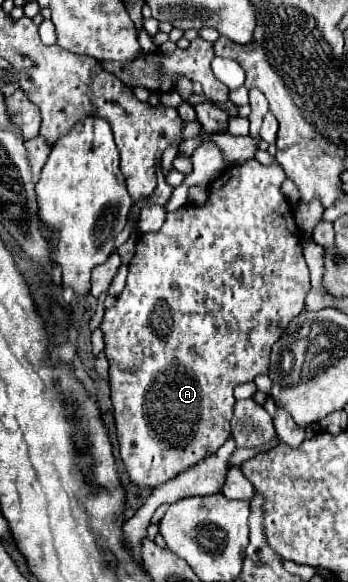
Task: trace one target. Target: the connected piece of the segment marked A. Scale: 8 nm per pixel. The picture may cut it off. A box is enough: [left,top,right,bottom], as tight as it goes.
[101,159,309,489]

